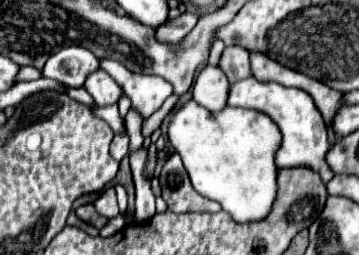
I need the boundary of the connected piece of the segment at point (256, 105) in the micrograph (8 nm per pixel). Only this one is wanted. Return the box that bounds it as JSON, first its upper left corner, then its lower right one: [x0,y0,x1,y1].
[229,77,333,183]

